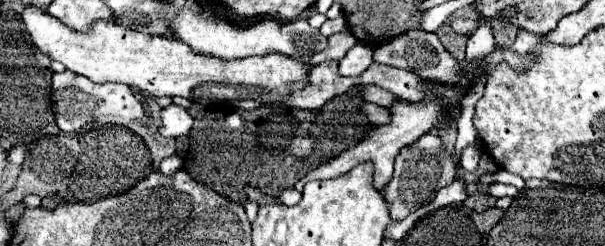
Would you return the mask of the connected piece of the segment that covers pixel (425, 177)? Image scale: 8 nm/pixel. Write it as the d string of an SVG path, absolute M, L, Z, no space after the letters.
M436 133L422 135L416 143L412 143L412 147L404 147L404 151L400 151L400 155L396 157L394 177L388 183L388 187L384 187L384 197L392 203L390 207L392 219L404 219L406 215L414 213L418 207L430 203L436 191L448 185L452 177L454 177L452 157L444 149L444 143Z

